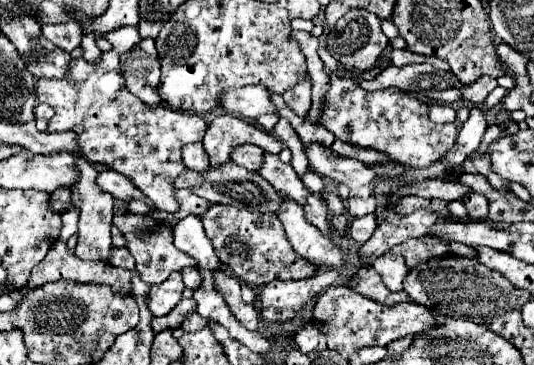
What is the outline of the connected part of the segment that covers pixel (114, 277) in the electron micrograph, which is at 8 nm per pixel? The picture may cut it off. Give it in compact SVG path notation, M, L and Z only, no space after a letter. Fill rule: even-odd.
M58 240L50 246L46 258L32 270L30 282L26 290L34 286L42 286L54 280L76 280L76 282L94 282L106 284L112 290L126 290L130 292L130 270L114 268L108 262L86 262L80 260L74 252L68 250L66 242Z

